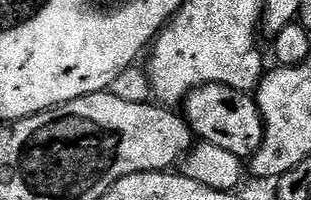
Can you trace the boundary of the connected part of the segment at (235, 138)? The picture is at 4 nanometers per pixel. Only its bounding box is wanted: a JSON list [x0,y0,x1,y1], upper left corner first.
[183,84,265,160]

